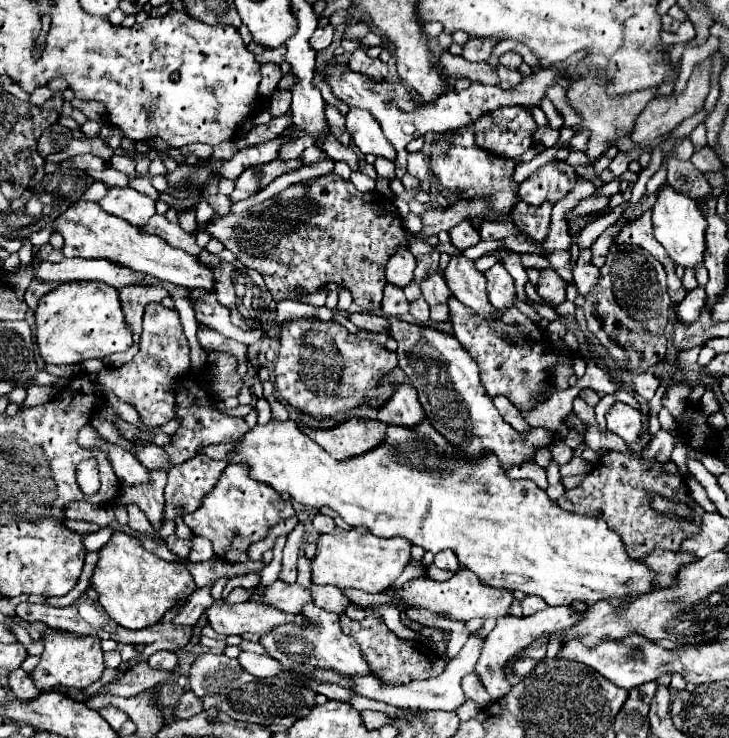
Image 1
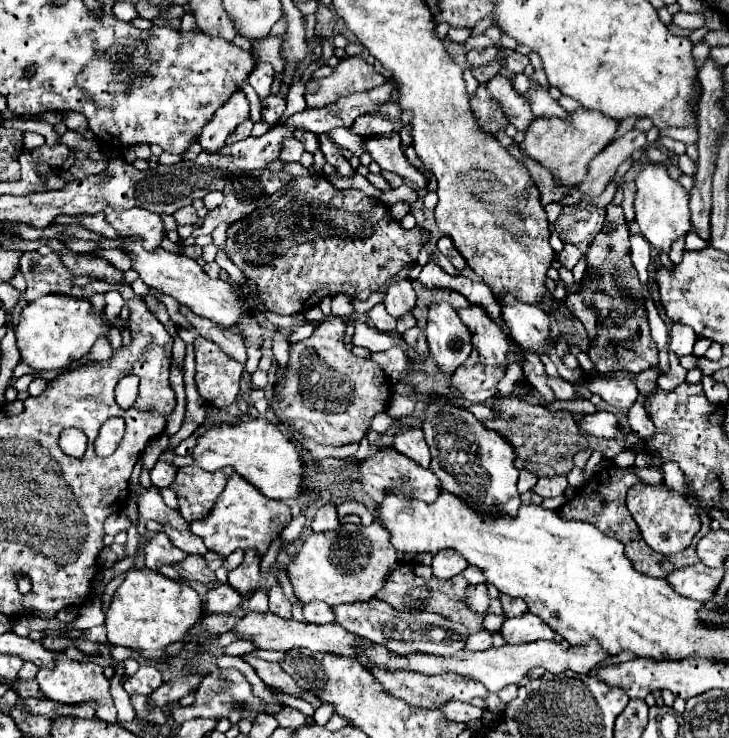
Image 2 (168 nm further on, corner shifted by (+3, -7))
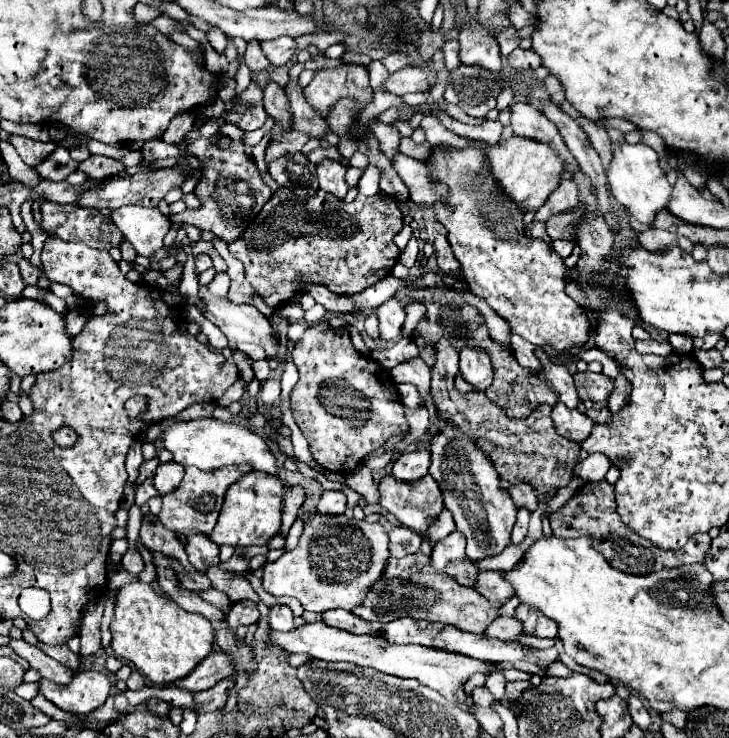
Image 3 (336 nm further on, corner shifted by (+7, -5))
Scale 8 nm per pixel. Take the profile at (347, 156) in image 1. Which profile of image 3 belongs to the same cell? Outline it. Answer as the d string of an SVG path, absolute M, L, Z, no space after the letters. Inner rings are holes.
M268 82L264 88L264 110L268 116L272 116L274 120L278 120L284 130L290 130L292 128L292 122L290 122L290 112L288 112L288 100L286 100L286 94L284 94L284 88L280 88L276 82Z

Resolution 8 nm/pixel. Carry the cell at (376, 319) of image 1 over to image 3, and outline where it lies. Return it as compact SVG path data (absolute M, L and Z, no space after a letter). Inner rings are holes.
M401 337L393 347L386 350L386 356L384 356L382 350L374 350L370 354L370 358L374 358L375 361L380 362L384 370L390 370L403 362L408 362L408 360L416 358L418 356L418 348L416 346L412 338Z

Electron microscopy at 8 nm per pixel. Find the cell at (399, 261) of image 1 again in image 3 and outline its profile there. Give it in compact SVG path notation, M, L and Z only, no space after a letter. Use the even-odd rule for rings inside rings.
M390 298L388 302L384 302L384 304L378 308L380 340L384 340L384 342L396 340L396 338L400 336L404 318L406 318L406 314L404 314L404 306L402 306L396 298Z

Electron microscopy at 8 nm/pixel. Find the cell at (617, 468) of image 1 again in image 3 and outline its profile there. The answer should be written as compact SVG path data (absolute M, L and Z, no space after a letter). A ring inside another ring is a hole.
M606 480L602 482L588 482L578 492L550 516L550 526L556 538L580 538L580 536L590 536L594 538L592 548L604 554L608 564L620 572L634 574L634 576L644 576L656 570L664 568L676 568L682 564L666 564L666 550L660 550L658 546L652 546L646 538L640 538L628 526L620 520L616 512L616 502L614 502L614 486L608 484Z

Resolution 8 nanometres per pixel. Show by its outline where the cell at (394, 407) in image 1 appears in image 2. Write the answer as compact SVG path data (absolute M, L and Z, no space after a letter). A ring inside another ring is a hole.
M400 428L400 432L394 434L394 448L400 454L416 460L420 466L430 466L430 452L424 442L422 428Z

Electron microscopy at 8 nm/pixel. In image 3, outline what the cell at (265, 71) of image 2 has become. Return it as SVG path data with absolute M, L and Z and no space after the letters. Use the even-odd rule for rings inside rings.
M248 42L246 54L244 54L244 62L252 72L260 72L260 70L266 70L270 66L268 58L260 50L260 42Z

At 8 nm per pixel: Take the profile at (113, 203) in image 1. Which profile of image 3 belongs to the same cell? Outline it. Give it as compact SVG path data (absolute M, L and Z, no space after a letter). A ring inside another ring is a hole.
M122 206L112 212L112 222L136 248L136 252L146 258L164 246L162 240L172 226L170 218L158 208L144 206Z

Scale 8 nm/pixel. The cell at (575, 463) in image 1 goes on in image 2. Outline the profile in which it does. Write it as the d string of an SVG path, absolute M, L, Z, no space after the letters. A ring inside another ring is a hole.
M552 476L552 478L540 478L532 490L542 498L550 498L550 496L562 496L566 486L568 486L566 476Z

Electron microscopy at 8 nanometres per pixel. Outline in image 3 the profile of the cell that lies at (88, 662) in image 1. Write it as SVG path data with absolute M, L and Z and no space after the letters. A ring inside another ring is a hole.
M78 672L68 686L58 686L48 680L40 680L40 694L54 706L78 716L86 716L100 708L108 694L112 692L112 682L102 672Z

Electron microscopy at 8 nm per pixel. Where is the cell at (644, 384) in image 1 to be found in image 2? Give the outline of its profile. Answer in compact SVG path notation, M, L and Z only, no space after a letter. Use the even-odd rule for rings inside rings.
M596 378L596 380L590 380L590 390L592 390L592 394L602 396L602 400L606 400L608 404L612 404L624 412L630 410L638 398L638 388L630 380Z

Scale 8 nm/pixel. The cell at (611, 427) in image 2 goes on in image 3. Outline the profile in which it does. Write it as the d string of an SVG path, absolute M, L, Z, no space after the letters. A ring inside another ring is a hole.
M558 402L552 408L552 422L560 436L574 440L574 442L582 442L584 438L588 438L592 426L594 426L594 422L586 414L578 412L578 410L566 410L566 406L562 402Z

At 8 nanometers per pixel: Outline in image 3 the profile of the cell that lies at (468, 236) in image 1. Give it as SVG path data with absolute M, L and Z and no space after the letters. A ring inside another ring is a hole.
M438 234L434 240L434 248L436 248L436 256L438 256L438 266L444 272L458 272L460 264L456 262L456 256L452 254L452 248L448 246L448 238Z

